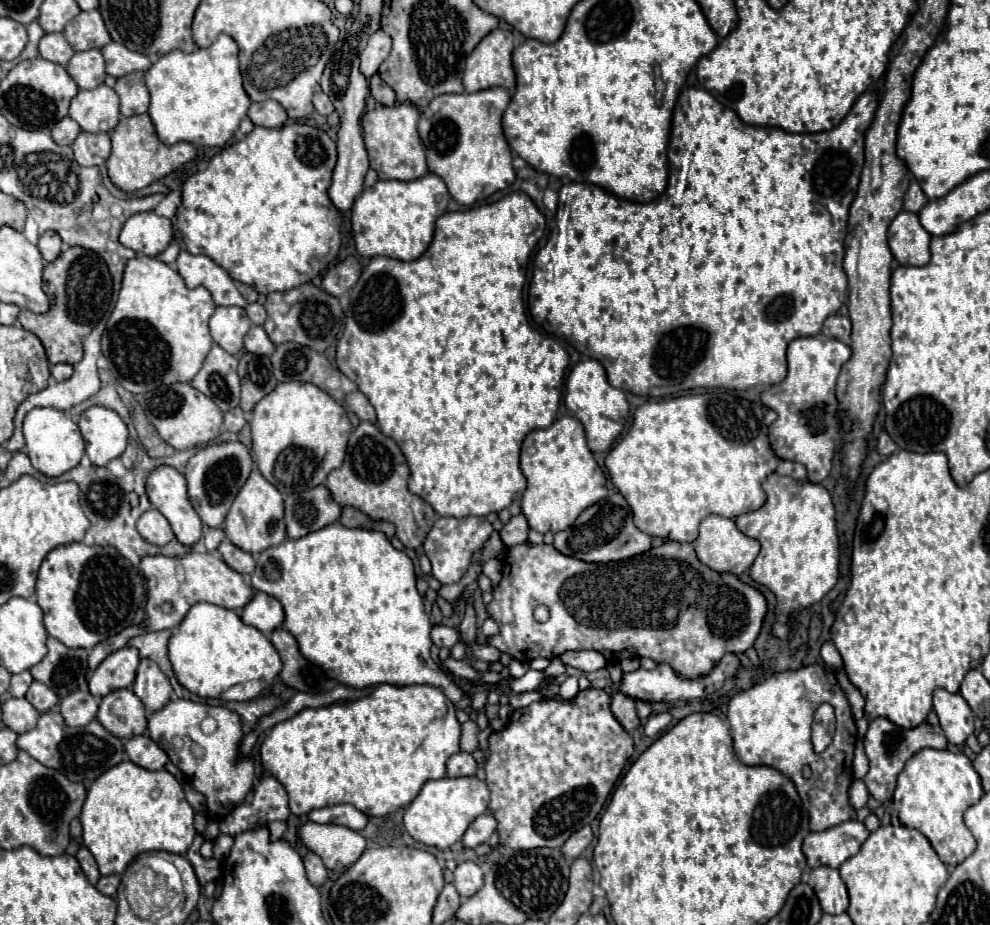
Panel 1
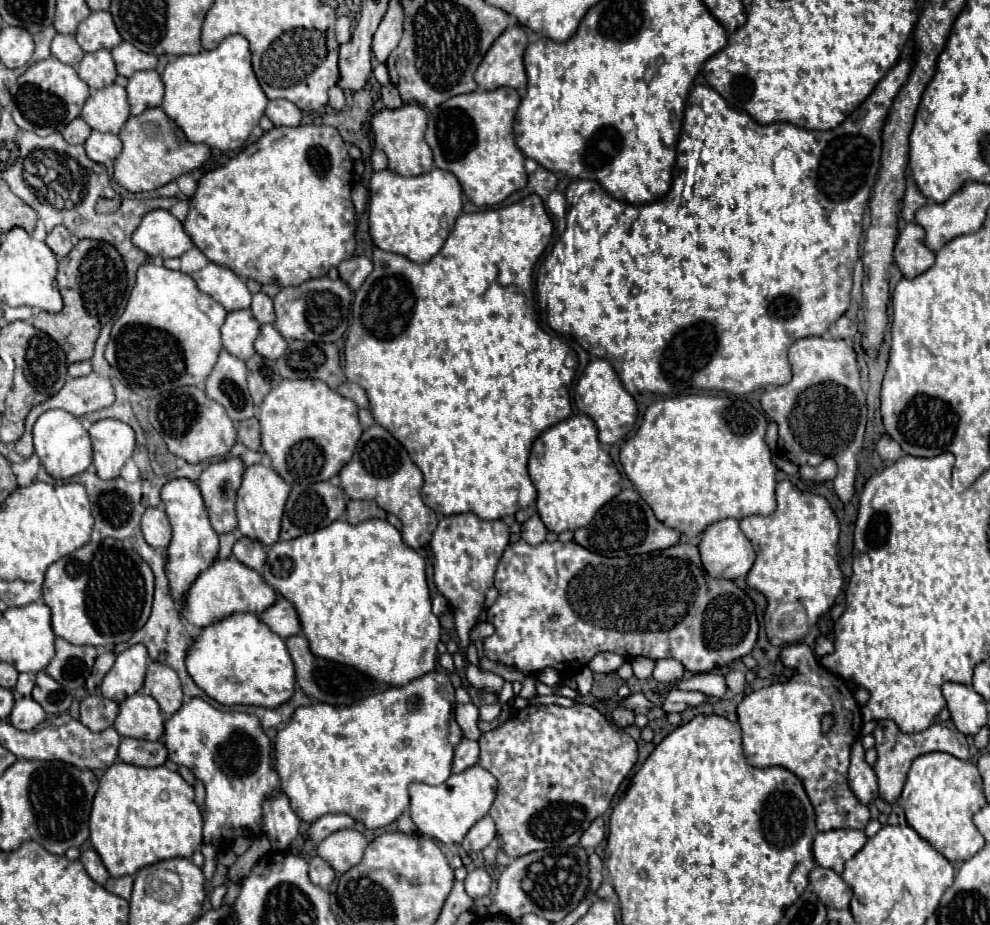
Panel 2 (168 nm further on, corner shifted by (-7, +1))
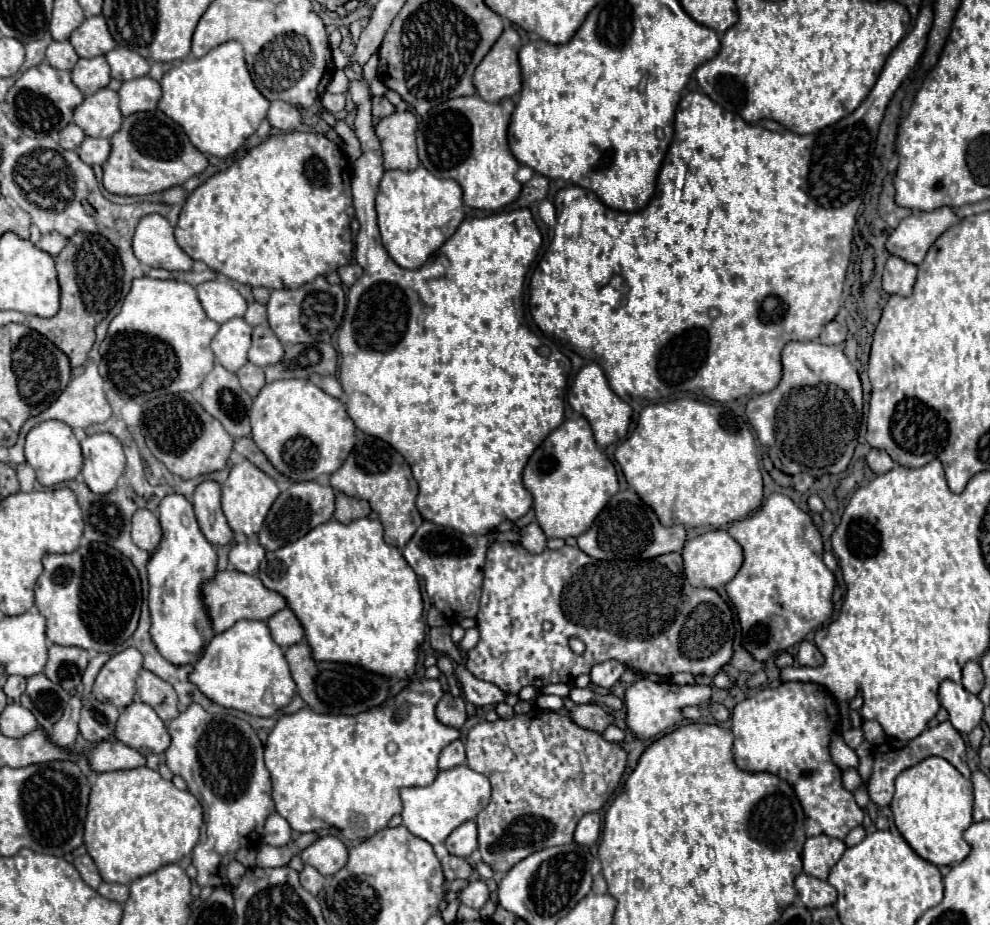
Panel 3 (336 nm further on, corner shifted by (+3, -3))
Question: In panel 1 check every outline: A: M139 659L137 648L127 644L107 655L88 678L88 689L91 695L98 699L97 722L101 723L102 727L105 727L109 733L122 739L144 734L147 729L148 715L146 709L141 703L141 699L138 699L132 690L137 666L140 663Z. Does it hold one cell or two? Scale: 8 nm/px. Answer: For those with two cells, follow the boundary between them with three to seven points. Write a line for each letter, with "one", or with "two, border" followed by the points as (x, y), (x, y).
A: two, border (131, 688), (114, 688), (99, 700)

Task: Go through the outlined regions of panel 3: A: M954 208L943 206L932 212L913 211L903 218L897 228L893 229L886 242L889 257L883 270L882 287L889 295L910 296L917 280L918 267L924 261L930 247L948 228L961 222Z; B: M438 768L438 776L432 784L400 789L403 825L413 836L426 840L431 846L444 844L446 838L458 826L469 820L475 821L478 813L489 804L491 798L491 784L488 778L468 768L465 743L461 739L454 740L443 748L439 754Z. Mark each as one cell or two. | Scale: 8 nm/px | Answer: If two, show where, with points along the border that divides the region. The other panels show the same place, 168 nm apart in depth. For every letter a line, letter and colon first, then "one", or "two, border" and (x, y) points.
A: two, border (889, 255), (892, 253), (898, 255), (910, 261), (916, 267)
B: two, border (466, 763), (452, 767), (439, 771)

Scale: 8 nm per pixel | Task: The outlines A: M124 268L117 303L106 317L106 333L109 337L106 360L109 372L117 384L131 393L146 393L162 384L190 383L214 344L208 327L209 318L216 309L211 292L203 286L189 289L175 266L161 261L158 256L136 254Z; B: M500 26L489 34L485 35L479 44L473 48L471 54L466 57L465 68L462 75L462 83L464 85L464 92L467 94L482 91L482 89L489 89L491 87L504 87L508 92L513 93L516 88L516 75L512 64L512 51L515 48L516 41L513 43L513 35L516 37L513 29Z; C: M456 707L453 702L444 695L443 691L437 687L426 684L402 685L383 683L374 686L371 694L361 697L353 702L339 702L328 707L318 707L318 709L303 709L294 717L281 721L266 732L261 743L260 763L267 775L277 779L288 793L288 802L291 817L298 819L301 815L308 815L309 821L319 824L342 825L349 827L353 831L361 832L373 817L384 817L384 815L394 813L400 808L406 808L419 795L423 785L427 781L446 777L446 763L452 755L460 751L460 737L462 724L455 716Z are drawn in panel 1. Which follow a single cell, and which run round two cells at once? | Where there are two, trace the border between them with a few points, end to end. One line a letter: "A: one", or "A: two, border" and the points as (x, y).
A: one
B: one
C: two, border (307, 814), (313, 808), (350, 803), (369, 818)

